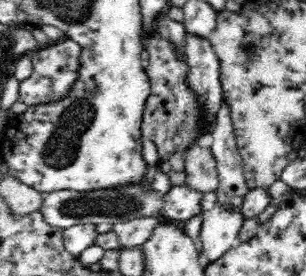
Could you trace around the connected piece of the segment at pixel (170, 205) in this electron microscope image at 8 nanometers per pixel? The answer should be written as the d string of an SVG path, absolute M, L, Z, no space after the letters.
M185 183L171 186L168 192L161 197L164 200L164 205L160 210L161 219L185 221L200 213L202 194L192 190Z

